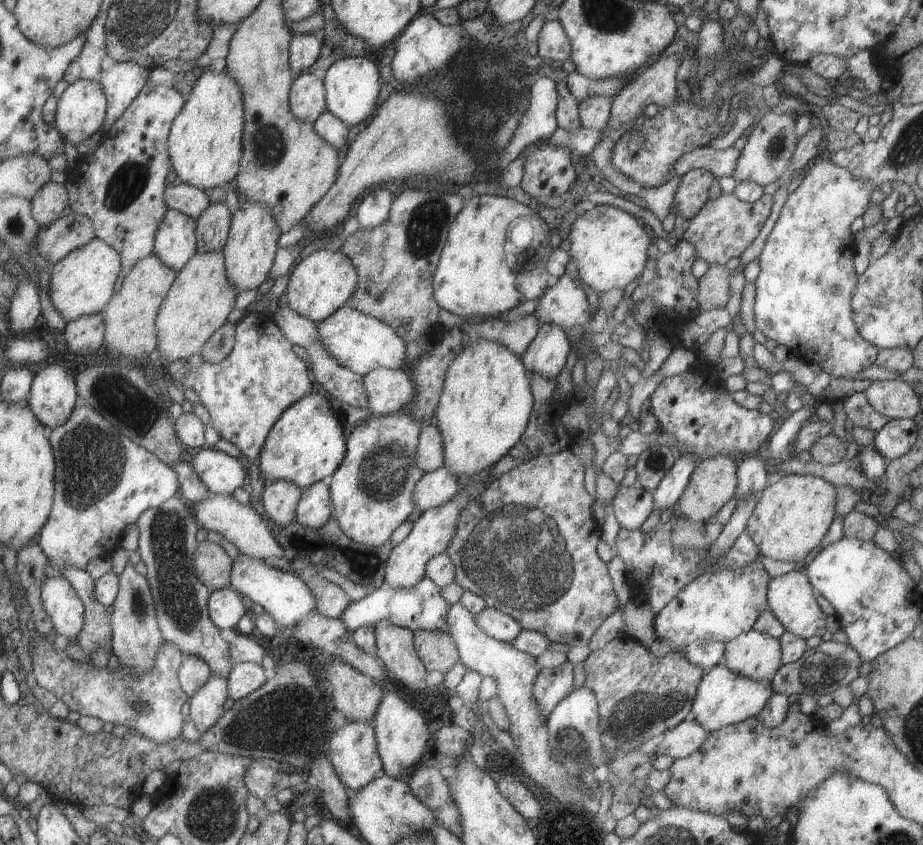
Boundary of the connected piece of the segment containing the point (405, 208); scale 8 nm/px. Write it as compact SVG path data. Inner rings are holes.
M407 188L399 196L393 195L393 198L395 200L391 201L388 216L383 222L375 228L357 228L341 242L339 252L349 259L357 273L355 292L352 292L345 305L391 326L403 342L413 342L426 336L437 320L440 308L433 298L432 276L452 223L451 218L465 206L465 202L457 194L437 190L423 192L413 188Z

